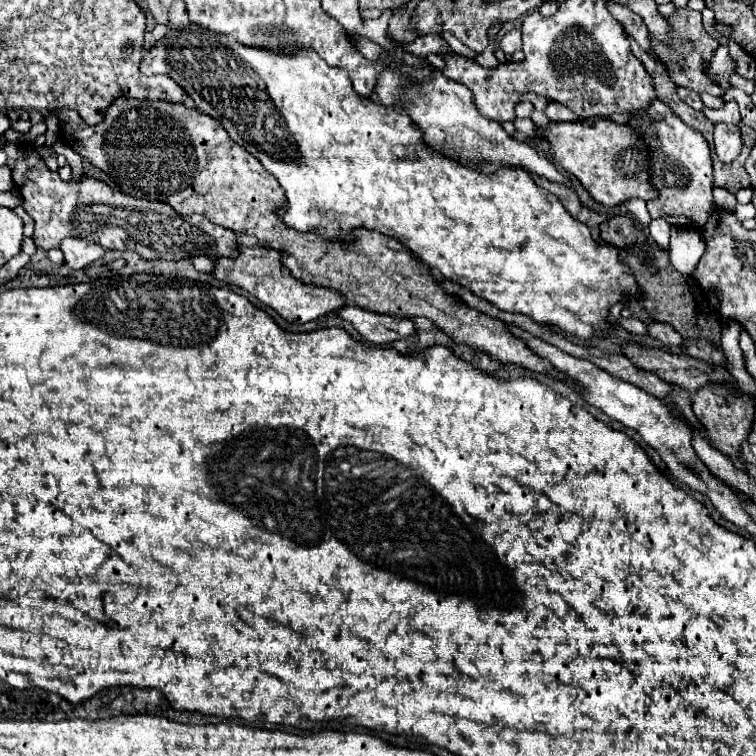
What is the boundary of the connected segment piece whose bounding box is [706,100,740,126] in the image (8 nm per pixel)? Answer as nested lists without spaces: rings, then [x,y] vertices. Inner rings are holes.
[[[734,100],[726,102],[724,108],[720,110],[708,110],[706,116],[712,120],[712,122],[730,122],[730,124],[740,124],[740,112],[738,112],[738,104]]]

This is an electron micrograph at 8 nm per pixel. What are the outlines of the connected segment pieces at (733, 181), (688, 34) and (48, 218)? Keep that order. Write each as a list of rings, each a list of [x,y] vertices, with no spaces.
[[[712,152],[712,160],[714,160],[714,184],[720,188],[726,188],[728,192],[736,194],[740,188],[750,186],[750,176],[744,170],[744,162],[746,162],[748,154],[740,154],[734,162],[730,164],[722,164],[714,152]]]
[[[678,8],[674,14],[666,16],[668,24],[670,24],[671,39],[666,43],[662,43],[654,36],[650,36],[650,46],[656,52],[656,56],[662,60],[662,64],[668,70],[668,76],[674,80],[674,84],[678,86],[686,86],[692,88],[696,92],[708,92],[712,96],[724,96],[724,90],[720,86],[716,86],[714,82],[708,80],[708,76],[704,76],[704,62],[710,62],[714,50],[718,48],[718,40],[714,40],[712,36],[706,34],[704,26],[702,26],[702,14],[694,12],[690,8]]]
[[[24,142],[22,144],[4,144],[2,150],[8,154],[8,166],[12,168],[12,180],[16,184],[22,200],[26,200],[24,210],[36,222],[34,242],[36,242],[36,246],[40,246],[44,250],[58,248],[66,236],[74,236],[74,238],[82,238],[82,240],[100,244],[106,250],[134,250],[146,260],[148,258],[150,260],[180,260],[180,258],[192,258],[196,254],[216,260],[220,256],[236,256],[236,252],[238,252],[236,250],[238,242],[234,238],[234,232],[230,232],[218,224],[212,224],[204,216],[192,214],[192,218],[184,218],[184,216],[172,212],[172,208],[168,208],[168,204],[132,198],[128,194],[122,194],[120,190],[112,190],[110,186],[106,186],[104,182],[100,182],[96,178],[82,178],[80,182],[62,182],[58,172],[48,170],[44,162],[28,162],[32,152],[26,148]]]

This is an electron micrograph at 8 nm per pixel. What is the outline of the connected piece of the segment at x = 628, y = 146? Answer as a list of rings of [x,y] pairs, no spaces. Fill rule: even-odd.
[[[596,116],[576,122],[550,122],[546,128],[538,128],[538,134],[548,142],[548,154],[574,174],[598,204],[618,206],[630,198],[652,200],[656,196],[648,184],[648,148],[632,128]]]

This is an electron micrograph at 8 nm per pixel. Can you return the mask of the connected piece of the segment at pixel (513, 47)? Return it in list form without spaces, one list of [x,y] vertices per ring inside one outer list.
[[[514,28],[514,30],[506,32],[506,34],[502,36],[502,40],[500,40],[500,48],[504,50],[506,60],[510,60],[512,54],[522,48],[522,32],[520,32],[520,28]]]

